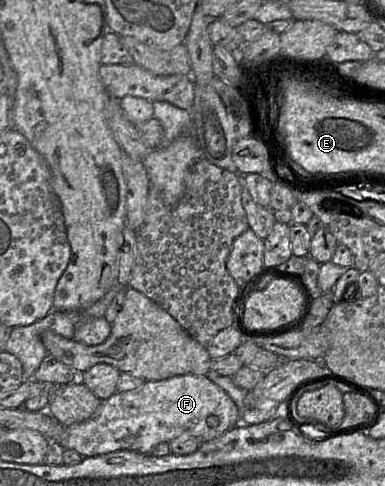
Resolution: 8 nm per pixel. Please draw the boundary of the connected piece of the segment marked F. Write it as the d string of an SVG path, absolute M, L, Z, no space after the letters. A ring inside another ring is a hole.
M179 375L159 381L146 381L141 387L116 392L103 400L88 420L65 428L64 441L60 445L65 450L74 450L84 458L105 455L120 450L150 454L159 443L169 443L182 436L192 435L202 442L213 440L241 423L241 412L230 396L206 375Z

